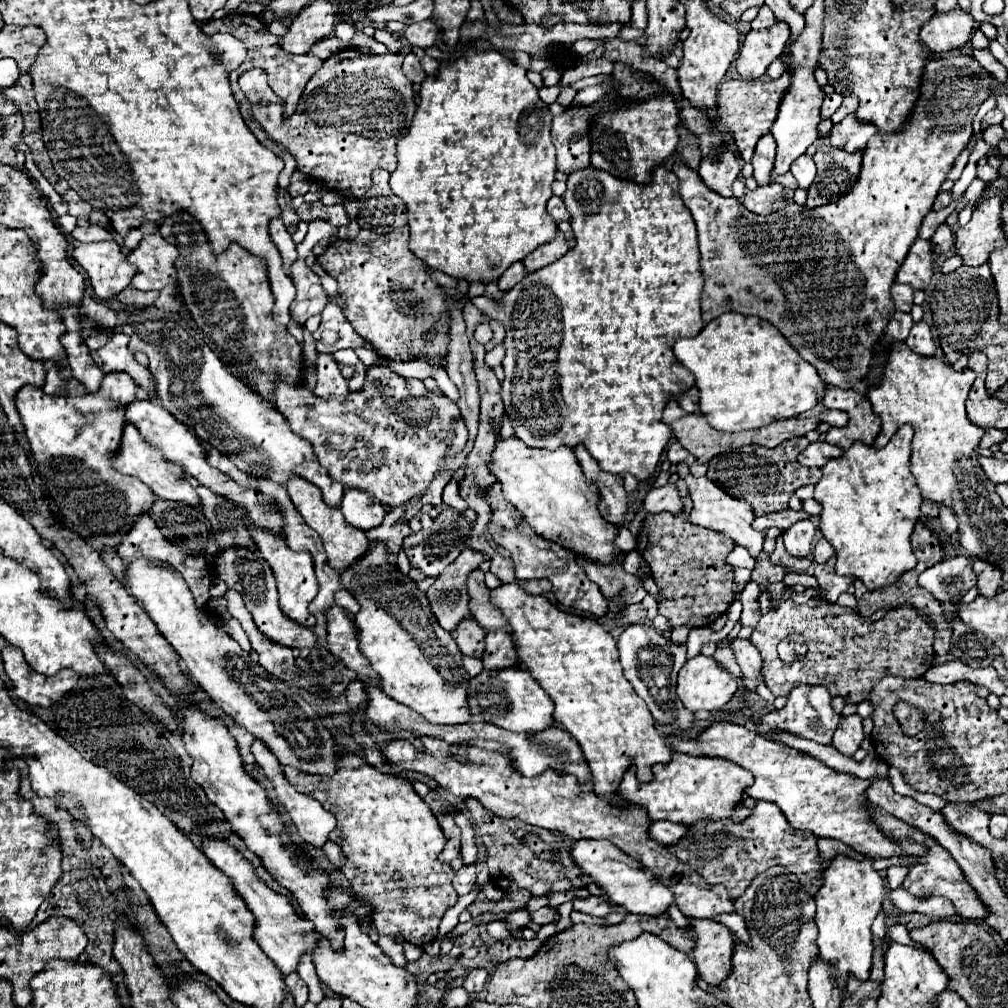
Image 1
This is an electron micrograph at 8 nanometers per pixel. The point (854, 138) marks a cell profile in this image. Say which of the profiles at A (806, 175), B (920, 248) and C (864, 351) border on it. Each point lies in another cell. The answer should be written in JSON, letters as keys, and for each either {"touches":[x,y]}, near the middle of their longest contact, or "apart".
{"A":"apart","B":"apart","C":{"touches":[869,139]}}

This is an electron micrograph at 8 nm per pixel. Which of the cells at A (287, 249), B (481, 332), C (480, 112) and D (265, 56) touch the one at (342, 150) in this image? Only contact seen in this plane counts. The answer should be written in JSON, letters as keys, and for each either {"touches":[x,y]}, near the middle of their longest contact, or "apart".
{"A":"apart","B":"apart","C":{"touches":[400,138]},"D":{"touches":[284,102]}}

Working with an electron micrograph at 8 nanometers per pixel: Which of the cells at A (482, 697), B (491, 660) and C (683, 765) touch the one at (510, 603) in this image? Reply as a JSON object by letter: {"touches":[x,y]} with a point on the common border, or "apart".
{"A":{"touches":[542,689]},"B":{"touches":[514,648]},"C":{"touches":[637,777]}}

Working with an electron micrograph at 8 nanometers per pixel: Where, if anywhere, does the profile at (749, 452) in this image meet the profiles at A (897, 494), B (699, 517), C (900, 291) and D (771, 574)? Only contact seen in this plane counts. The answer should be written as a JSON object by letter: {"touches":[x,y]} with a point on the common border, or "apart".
{"A":{"touches":[820,478]},"B":{"touches":[731,495]},"C":"apart","D":"apart"}

